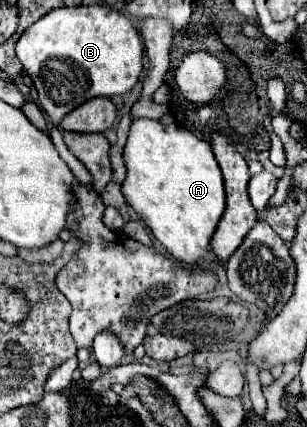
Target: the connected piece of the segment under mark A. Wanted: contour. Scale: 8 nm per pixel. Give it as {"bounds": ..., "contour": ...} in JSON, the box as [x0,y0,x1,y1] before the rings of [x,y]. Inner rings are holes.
{"bounds":[122,118,224,264],"contour":[[[136,118],[130,124],[128,140],[124,146],[126,178],[122,182],[122,194],[142,222],[150,228],[152,236],[180,262],[196,264],[210,248],[210,236],[216,230],[220,216],[224,214],[224,184],[218,162],[212,154],[210,142],[194,136],[186,128],[164,126],[158,120]]]}

